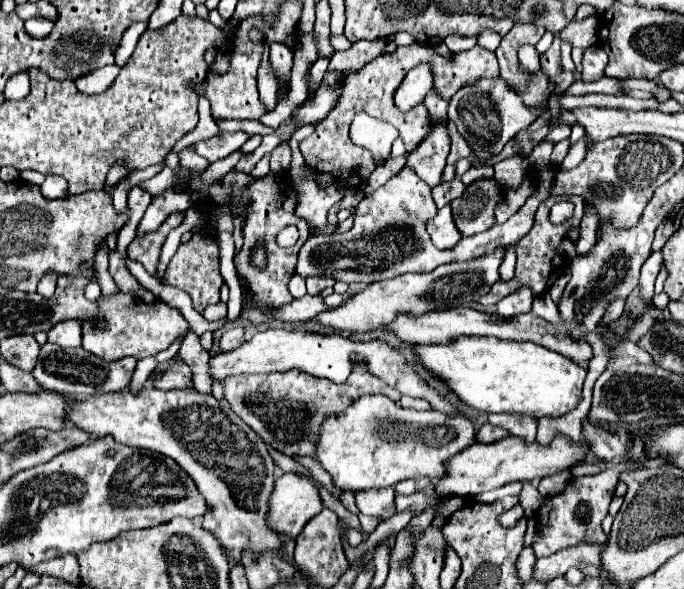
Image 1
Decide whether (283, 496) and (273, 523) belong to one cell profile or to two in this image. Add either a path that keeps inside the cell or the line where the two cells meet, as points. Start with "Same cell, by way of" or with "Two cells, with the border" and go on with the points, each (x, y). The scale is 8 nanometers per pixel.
Same cell, by way of (279, 510)

